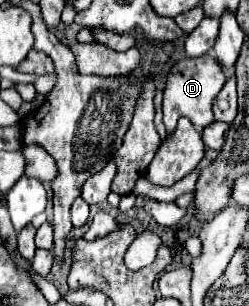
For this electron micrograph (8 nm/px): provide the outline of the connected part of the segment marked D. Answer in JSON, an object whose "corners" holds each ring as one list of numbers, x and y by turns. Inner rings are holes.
{"corners":[[202,55,202,57,196,57,196,59,186,57,186,59,178,61,170,69,166,89,164,89,164,125,166,125,166,133,174,133,176,121,180,117,188,117,198,131,204,131,208,125,212,125,214,123,212,101,220,93,224,83,226,83,224,69,218,65,218,61,212,55]]}

